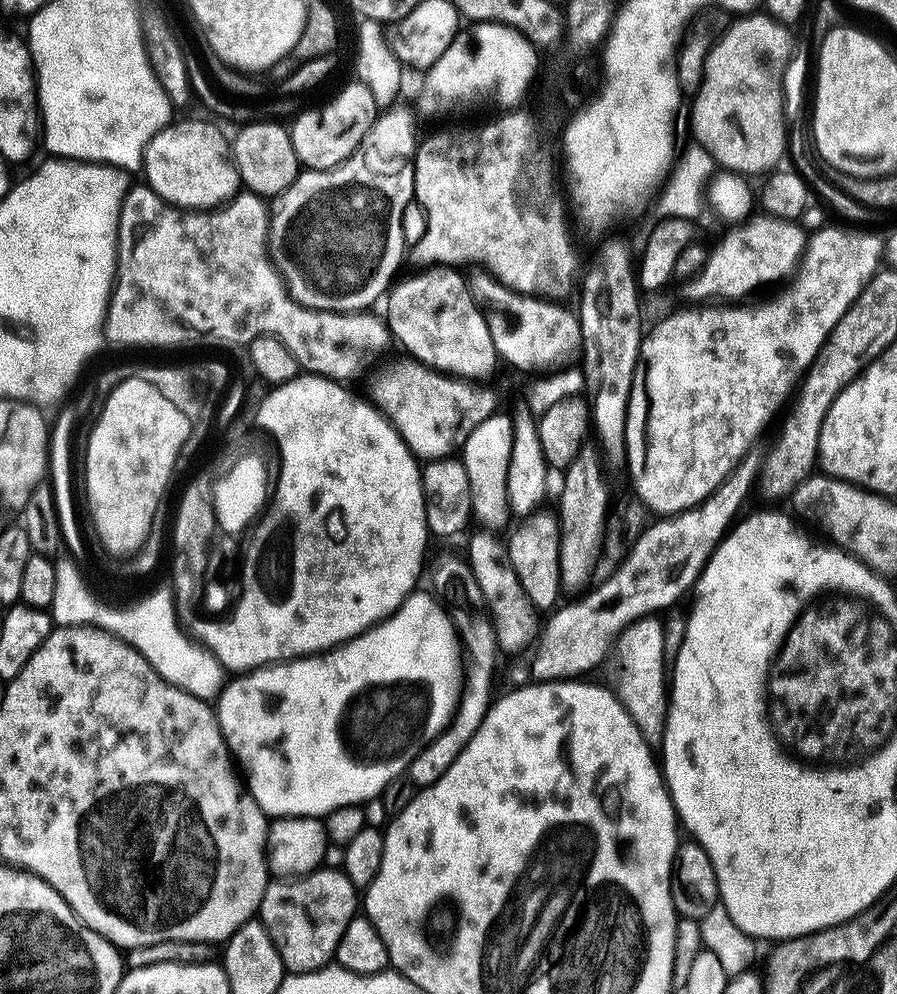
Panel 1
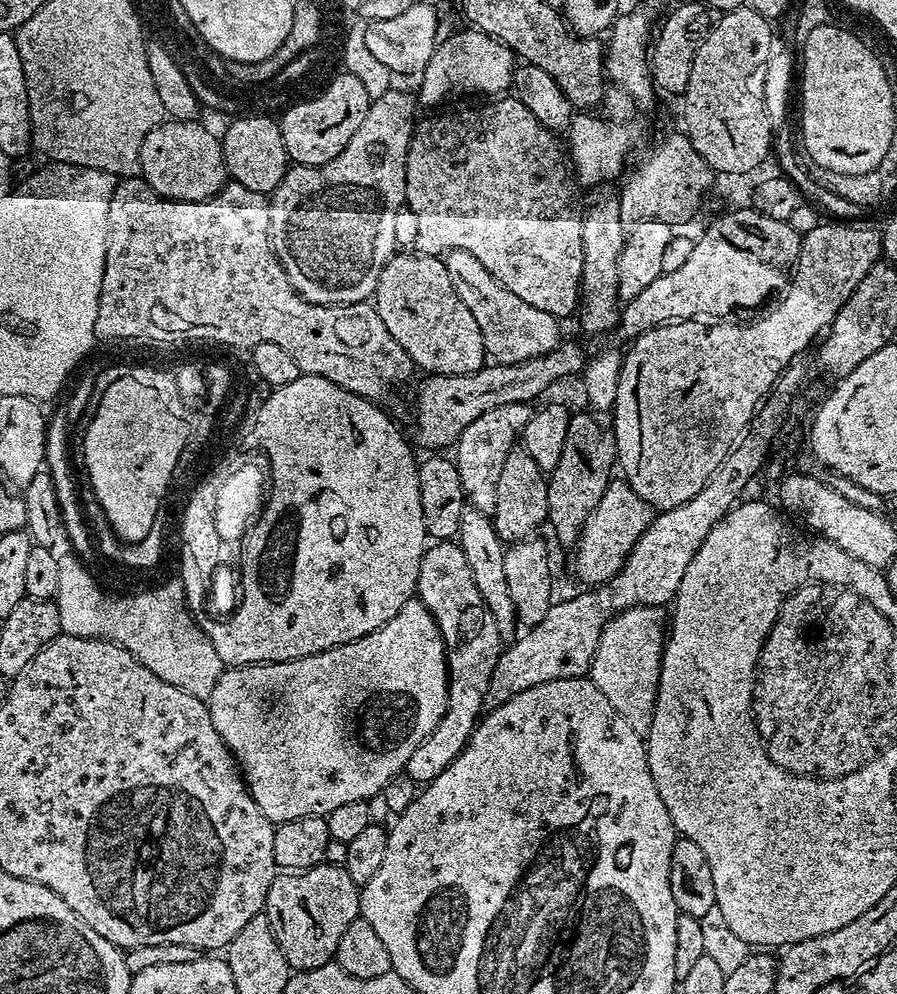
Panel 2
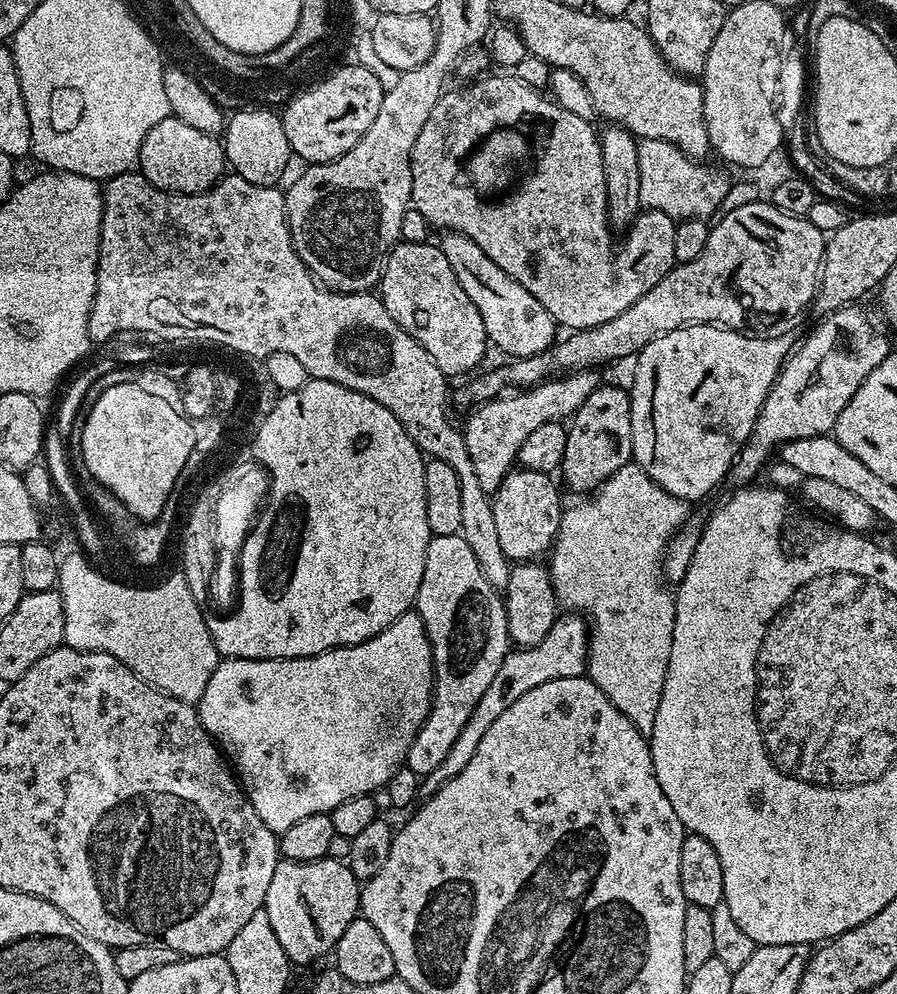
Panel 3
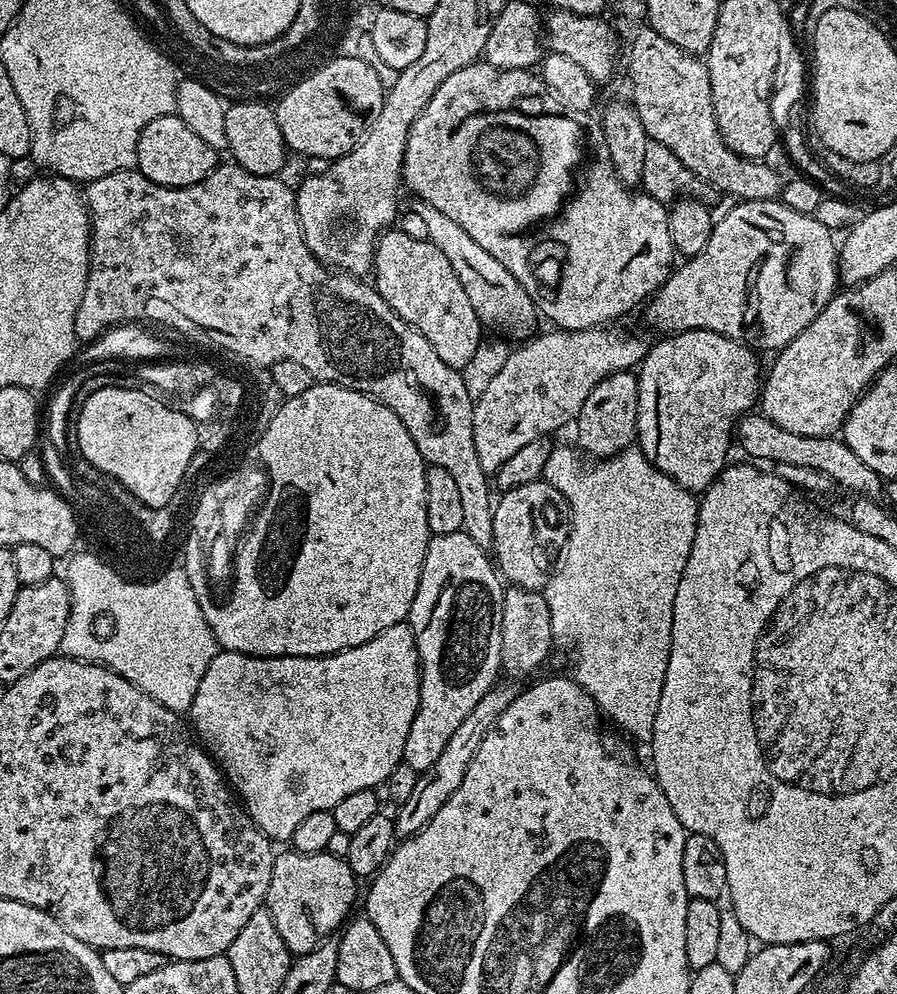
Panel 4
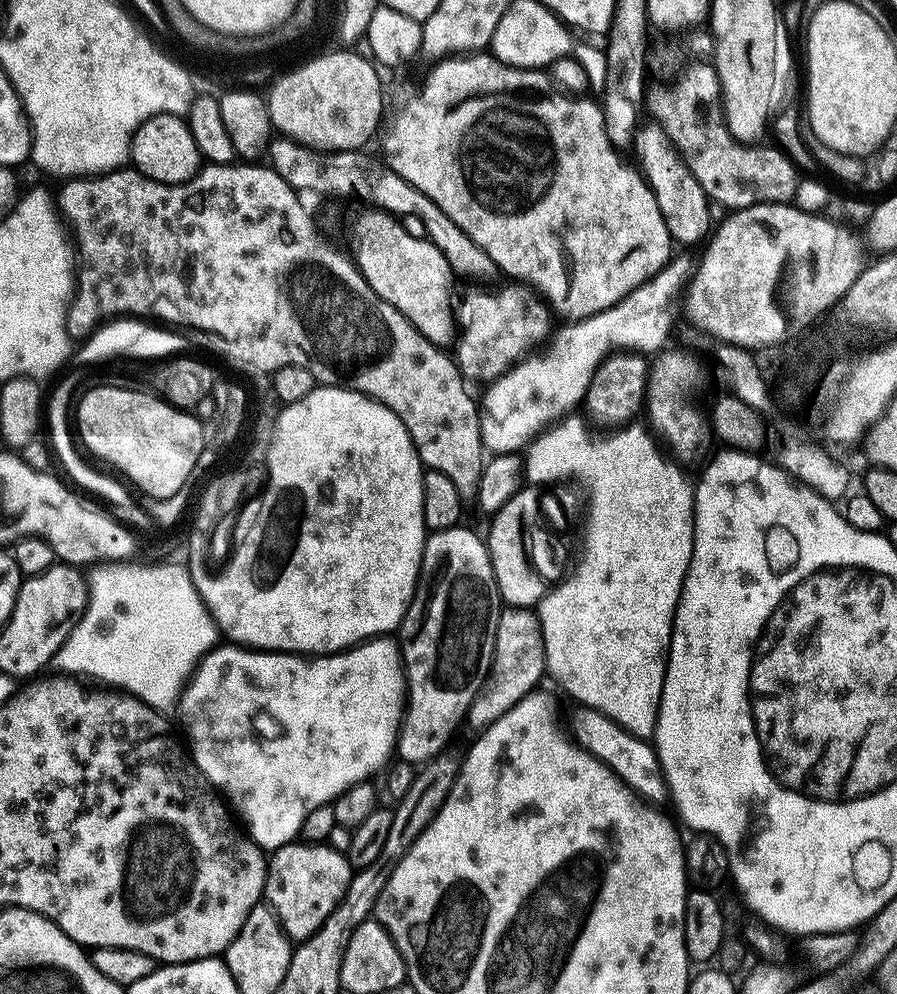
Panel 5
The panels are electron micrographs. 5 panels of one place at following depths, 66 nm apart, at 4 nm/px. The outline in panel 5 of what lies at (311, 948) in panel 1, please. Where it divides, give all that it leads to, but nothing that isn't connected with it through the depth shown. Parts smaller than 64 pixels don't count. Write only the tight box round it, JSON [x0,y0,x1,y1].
[263,842,354,940]

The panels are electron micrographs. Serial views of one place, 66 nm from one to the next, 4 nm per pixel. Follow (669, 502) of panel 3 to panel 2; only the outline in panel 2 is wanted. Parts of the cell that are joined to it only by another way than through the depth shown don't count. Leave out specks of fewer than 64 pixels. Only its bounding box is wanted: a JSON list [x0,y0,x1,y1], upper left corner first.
[575,486,666,714]

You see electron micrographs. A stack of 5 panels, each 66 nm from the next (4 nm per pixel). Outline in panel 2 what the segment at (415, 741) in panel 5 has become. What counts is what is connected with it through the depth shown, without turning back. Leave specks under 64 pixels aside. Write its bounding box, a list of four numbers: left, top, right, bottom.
[406,542,502,786]

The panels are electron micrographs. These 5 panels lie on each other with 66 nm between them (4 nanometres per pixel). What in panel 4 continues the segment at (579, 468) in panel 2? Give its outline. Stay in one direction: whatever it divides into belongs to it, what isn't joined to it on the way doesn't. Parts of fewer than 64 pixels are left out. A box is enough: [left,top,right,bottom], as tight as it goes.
[574,371,638,458]

